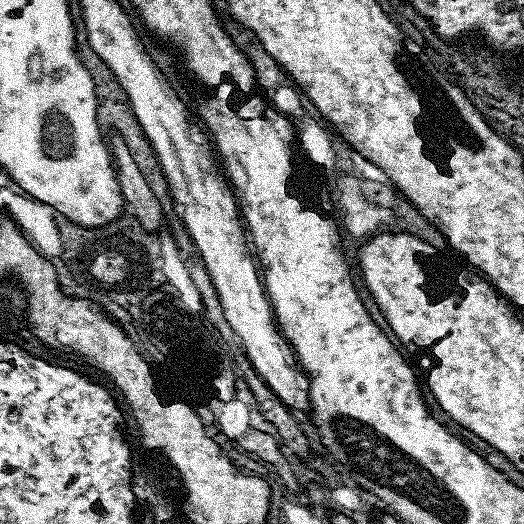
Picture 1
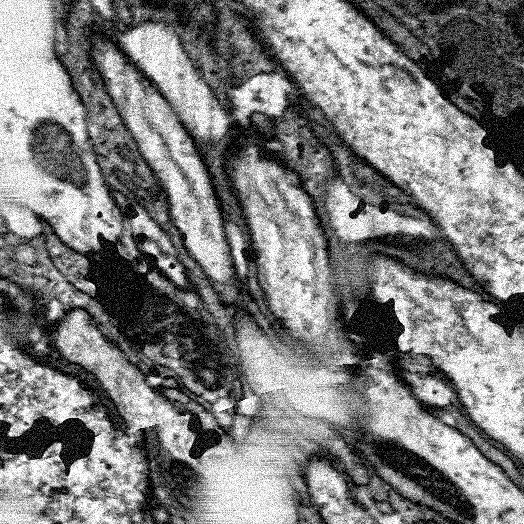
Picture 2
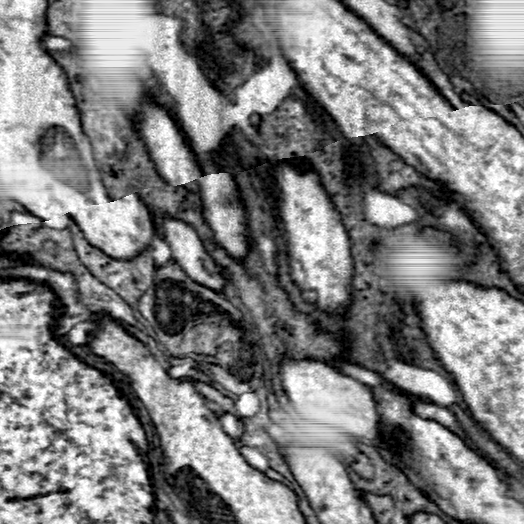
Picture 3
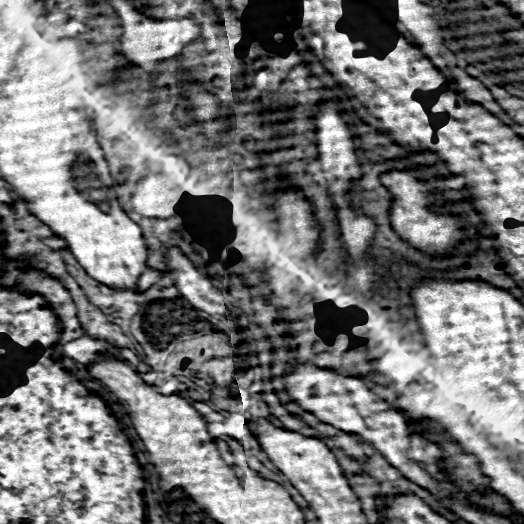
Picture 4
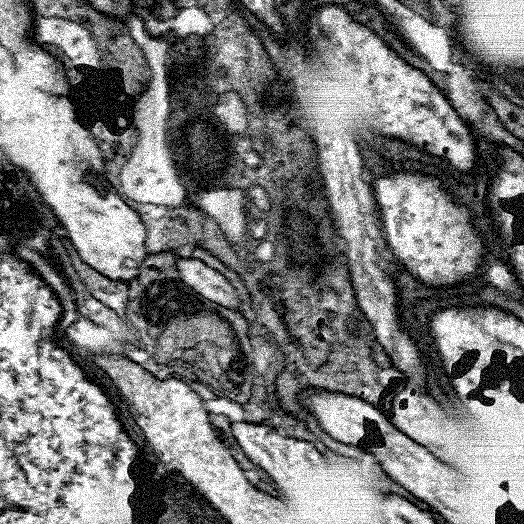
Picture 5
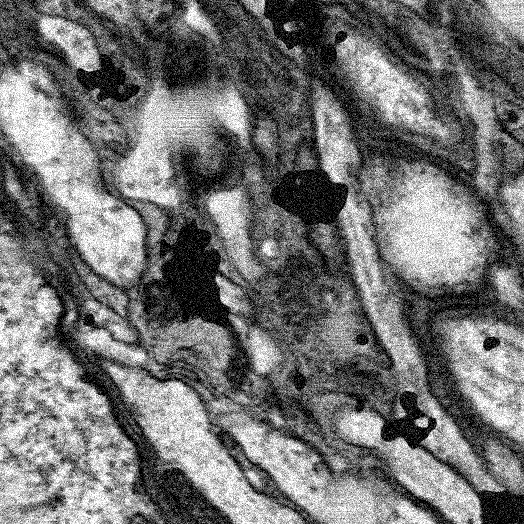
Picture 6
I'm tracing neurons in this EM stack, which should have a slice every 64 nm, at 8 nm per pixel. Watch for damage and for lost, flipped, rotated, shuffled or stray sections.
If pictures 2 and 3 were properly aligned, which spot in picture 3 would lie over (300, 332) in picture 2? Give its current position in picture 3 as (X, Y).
(325, 326)

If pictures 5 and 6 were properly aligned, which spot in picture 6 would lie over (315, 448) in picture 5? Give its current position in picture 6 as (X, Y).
(315, 448)

